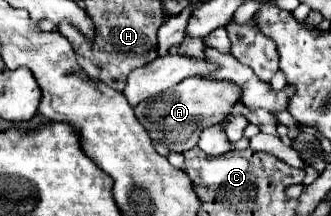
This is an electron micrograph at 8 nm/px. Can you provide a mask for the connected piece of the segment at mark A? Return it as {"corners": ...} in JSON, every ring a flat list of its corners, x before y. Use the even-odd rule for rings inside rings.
{"corners":[[188,77,180,81,174,89,162,93,158,99,144,101,146,107,138,117,140,117,140,123,146,127,152,141,166,145,170,151,182,153,196,145,202,129,220,123,230,113,230,107,238,99,240,99,240,91,230,81]]}

